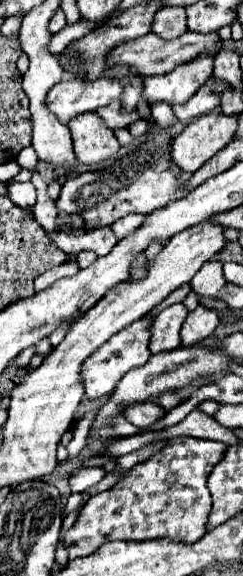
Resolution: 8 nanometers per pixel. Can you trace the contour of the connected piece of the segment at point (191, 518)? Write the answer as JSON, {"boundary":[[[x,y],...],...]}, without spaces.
{"boundary":[[[194,437],[168,439],[156,455],[128,469],[112,489],[90,497],[66,533],[70,559],[92,555],[102,543],[116,539],[146,541],[170,537],[186,543],[198,541],[206,533],[212,503],[206,479],[214,463],[226,453],[226,447],[224,443]]]}

